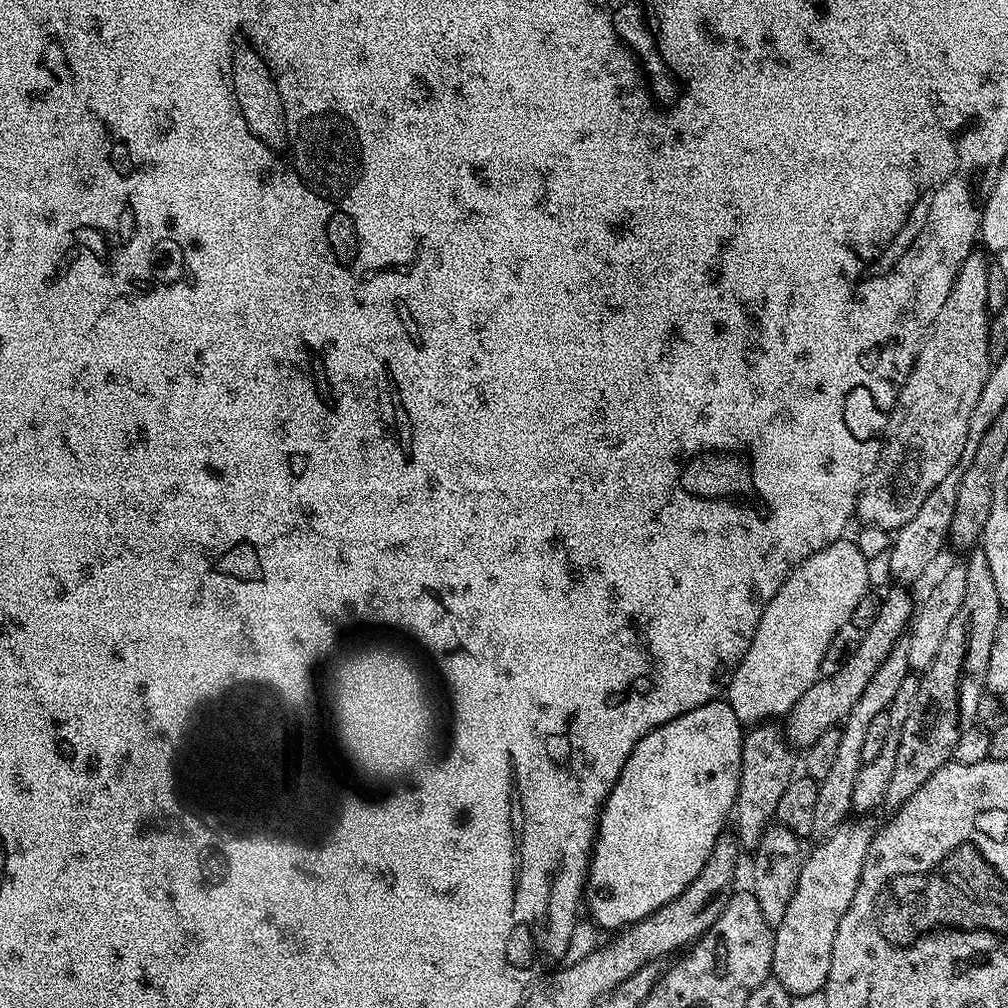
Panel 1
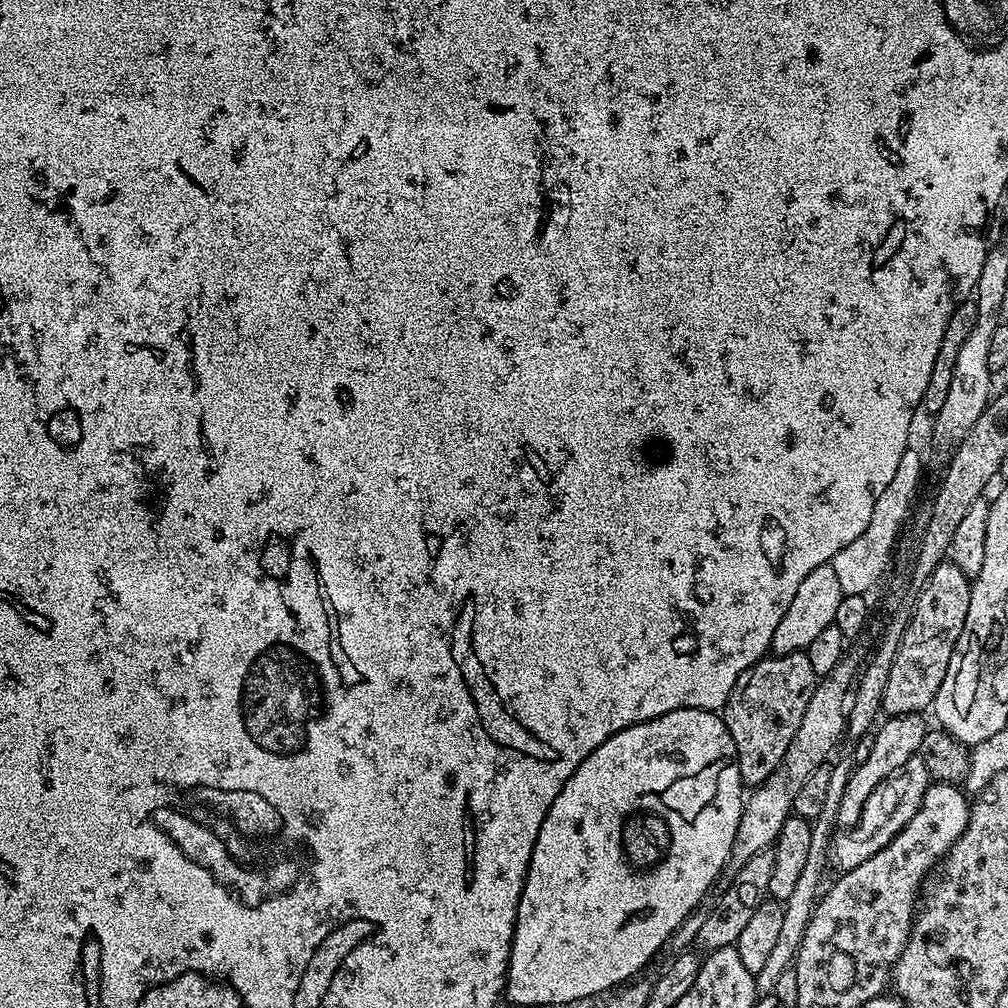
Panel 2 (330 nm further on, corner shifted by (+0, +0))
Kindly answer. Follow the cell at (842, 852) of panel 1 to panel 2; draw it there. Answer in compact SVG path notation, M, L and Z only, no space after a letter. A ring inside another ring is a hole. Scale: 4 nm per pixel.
M906 714L905 716L889 716L875 729L874 746L870 750L870 758L866 762L855 765L849 771L846 790L842 794L842 802L838 802L836 811L836 824L847 830L855 826L858 818L862 818L862 808L866 806L866 798L874 794L881 784L885 784L895 772L899 772L912 756L917 755L922 746L922 738L930 730L924 725L925 717L920 714ZM881 727L881 728L880 728ZM880 728L880 729L879 729Z

